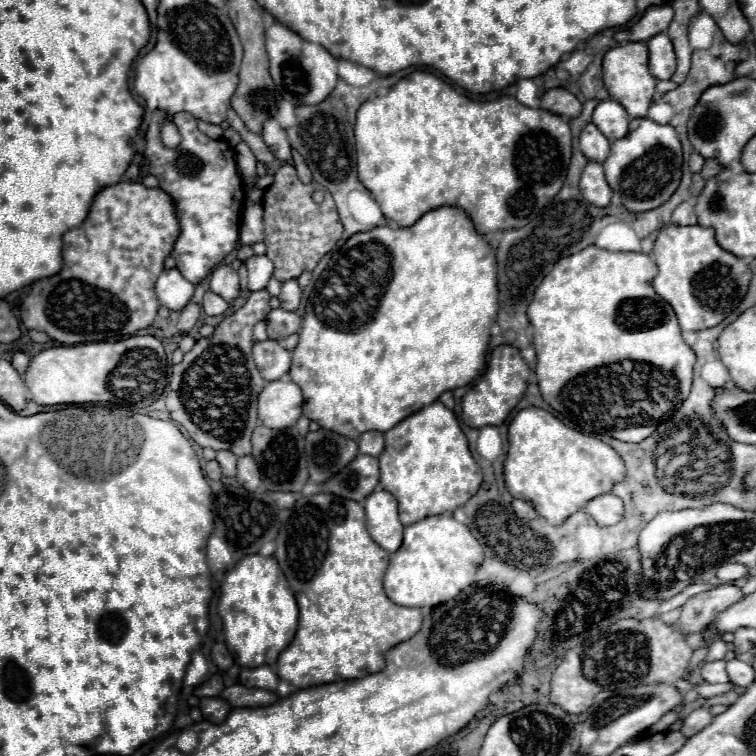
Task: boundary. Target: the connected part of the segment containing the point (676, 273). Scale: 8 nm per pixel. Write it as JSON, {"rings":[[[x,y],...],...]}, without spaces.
{"rings":[[[672,224],[672,226],[662,228],[654,242],[652,256],[658,266],[658,276],[652,282],[654,290],[674,308],[682,330],[704,330],[704,328],[712,328],[720,324],[746,296],[750,278],[752,278],[748,264],[742,258],[726,252],[716,242],[714,230],[704,228],[704,226],[674,226]]]}

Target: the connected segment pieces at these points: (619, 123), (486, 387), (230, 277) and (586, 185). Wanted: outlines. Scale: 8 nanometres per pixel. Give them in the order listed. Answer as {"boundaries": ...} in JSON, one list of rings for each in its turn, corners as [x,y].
{"boundaries":[[[[602,100],[592,114],[592,122],[596,124],[596,128],[600,128],[600,132],[604,132],[604,136],[608,136],[610,142],[624,138],[628,134],[628,124],[630,124],[630,116],[626,114],[624,106],[616,100]]],[[[498,346],[490,354],[490,362],[486,372],[480,376],[480,380],[466,392],[462,400],[462,420],[470,428],[482,428],[482,426],[500,426],[508,414],[514,410],[514,406],[520,402],[526,386],[528,386],[528,374],[530,368],[520,356],[520,350],[514,346]]],[[[228,264],[216,266],[214,272],[212,272],[212,276],[210,276],[210,290],[216,292],[218,296],[222,296],[224,300],[232,302],[240,294],[236,270],[230,268]]],[[[588,162],[582,178],[580,178],[582,196],[594,206],[608,206],[612,198],[612,190],[604,178],[604,170],[600,162]]]]}

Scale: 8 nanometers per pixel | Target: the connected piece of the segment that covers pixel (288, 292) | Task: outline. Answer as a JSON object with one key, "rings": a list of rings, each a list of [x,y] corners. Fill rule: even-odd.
{"rings":[[[288,280],[282,284],[282,292],[280,292],[280,302],[282,302],[282,308],[284,310],[296,310],[298,304],[300,304],[300,296],[302,296],[302,290],[298,286],[296,280]]]}

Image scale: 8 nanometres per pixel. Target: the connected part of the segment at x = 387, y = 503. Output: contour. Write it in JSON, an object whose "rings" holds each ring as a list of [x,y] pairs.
{"rings":[[[378,488],[364,500],[366,526],[372,540],[388,552],[396,552],[402,544],[402,522],[398,520],[398,502],[396,498]]]}

